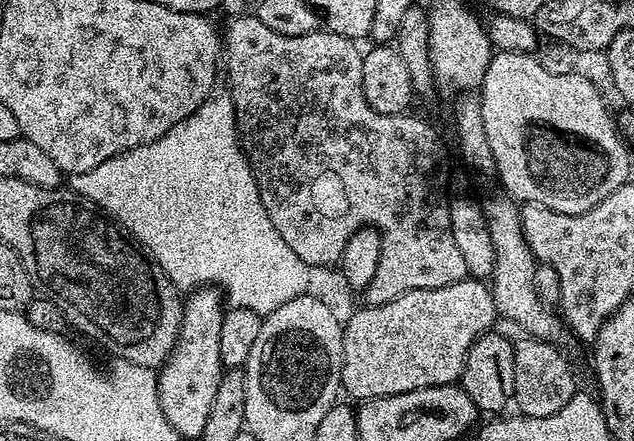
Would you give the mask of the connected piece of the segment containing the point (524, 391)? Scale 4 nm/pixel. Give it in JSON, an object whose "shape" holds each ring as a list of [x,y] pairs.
{"shape":[[[533,338],[515,339],[514,369],[516,382],[514,383],[513,407],[523,416],[532,418],[548,418],[548,414],[556,414],[556,410],[564,410],[576,391],[574,372],[566,361],[564,353],[558,349],[557,343],[549,340],[535,340]]]}

